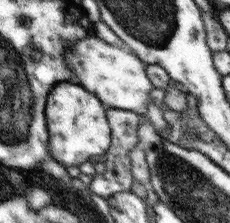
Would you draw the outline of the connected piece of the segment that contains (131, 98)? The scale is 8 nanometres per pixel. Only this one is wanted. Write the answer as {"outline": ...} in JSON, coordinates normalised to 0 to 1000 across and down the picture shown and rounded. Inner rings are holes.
{"outline":[[[413,157],[383,161],[283,229],[283,269],[335,345],[335,372],[417,426],[448,466],[630,516],[657,457],[643,422],[670,390],[635,341],[635,283],[565,220],[478,202]]]}

